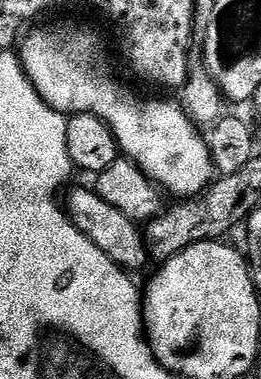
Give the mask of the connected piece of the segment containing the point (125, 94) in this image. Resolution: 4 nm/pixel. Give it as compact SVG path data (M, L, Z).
M40 27L37 31L31 31L23 36L18 54L28 80L40 94L43 103L65 117L97 115L102 121L106 121L121 152L133 163L137 163L149 179L169 196L172 194L180 195L176 197L195 197L213 182L214 168L208 152L207 138L201 134L179 102L171 103L168 99L139 99L130 88L115 83L108 76L106 68L96 67L96 51L88 47L87 41L84 40L84 31L80 27Z

